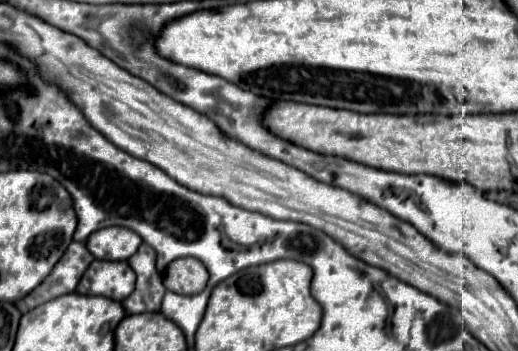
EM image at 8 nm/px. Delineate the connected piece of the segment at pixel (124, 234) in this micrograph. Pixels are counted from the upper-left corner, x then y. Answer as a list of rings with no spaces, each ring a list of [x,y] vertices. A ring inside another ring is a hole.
[[[122,226],[102,228],[94,232],[86,242],[88,250],[100,260],[128,260],[140,244],[142,238],[130,228]]]

